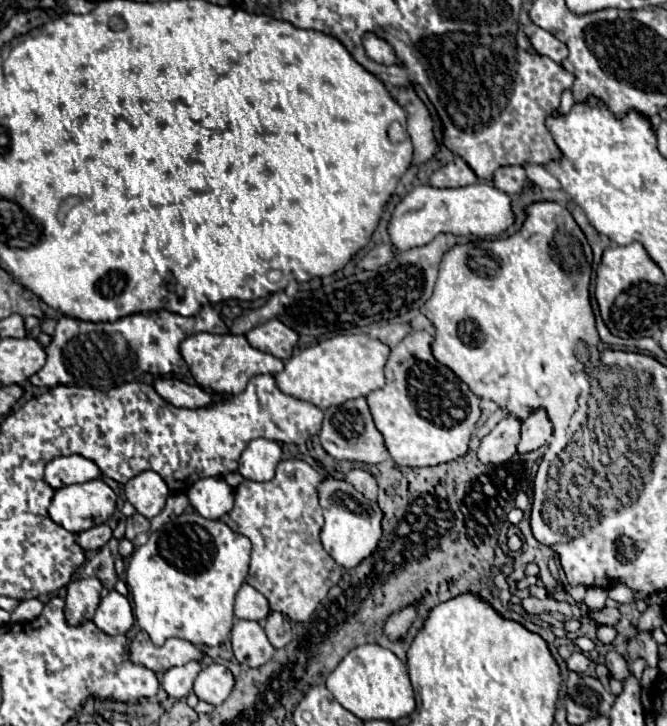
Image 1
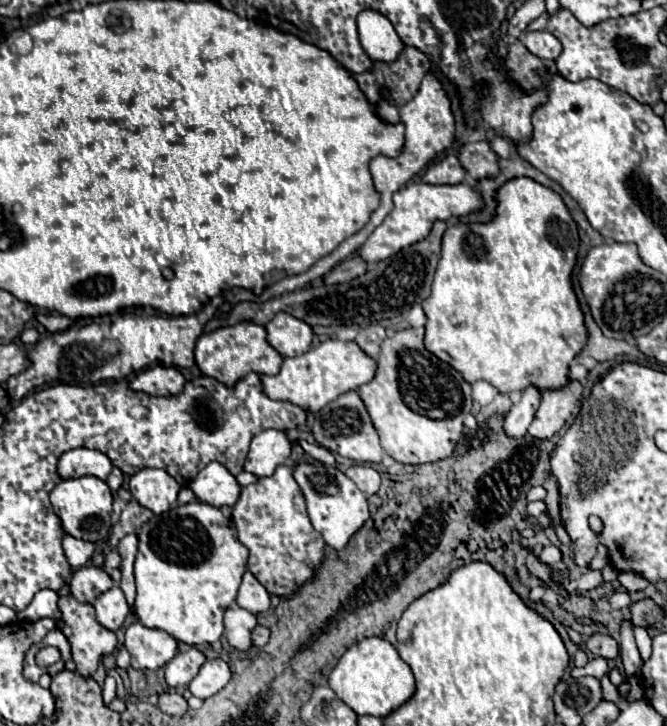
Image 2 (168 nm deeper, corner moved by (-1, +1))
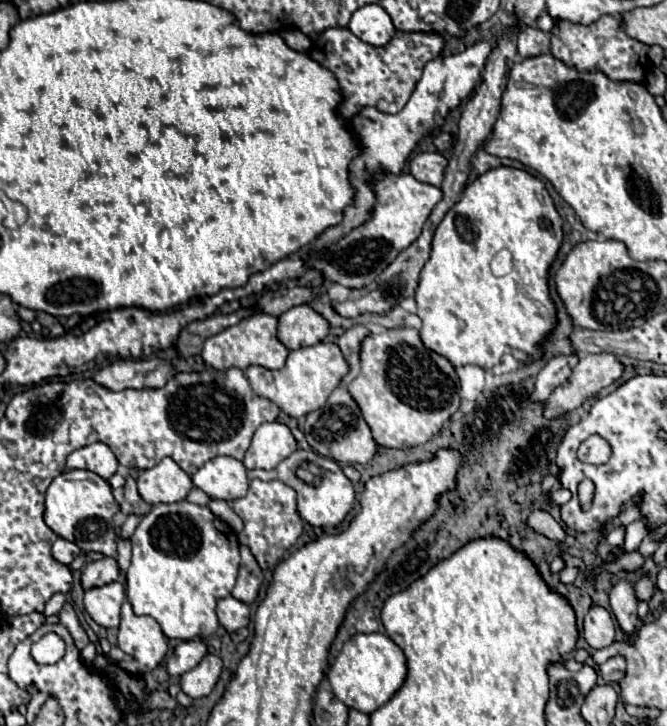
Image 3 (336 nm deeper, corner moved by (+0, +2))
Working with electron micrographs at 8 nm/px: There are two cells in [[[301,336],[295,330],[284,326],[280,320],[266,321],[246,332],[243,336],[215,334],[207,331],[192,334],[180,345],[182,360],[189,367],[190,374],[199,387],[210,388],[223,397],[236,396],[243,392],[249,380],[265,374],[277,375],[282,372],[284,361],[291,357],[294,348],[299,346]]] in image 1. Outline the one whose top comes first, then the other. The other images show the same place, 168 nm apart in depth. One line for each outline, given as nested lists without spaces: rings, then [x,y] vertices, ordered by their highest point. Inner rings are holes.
[[[276,319],[253,327],[244,336],[253,348],[272,354],[282,361],[287,361],[293,355],[294,348],[300,344],[297,340],[302,338],[295,330]]]
[[[207,331],[192,334],[180,345],[182,360],[189,367],[190,374],[199,387],[210,388],[223,397],[236,396],[243,392],[249,380],[265,374],[277,375],[282,372],[284,361],[272,354],[262,352],[250,346],[245,336],[215,334]]]

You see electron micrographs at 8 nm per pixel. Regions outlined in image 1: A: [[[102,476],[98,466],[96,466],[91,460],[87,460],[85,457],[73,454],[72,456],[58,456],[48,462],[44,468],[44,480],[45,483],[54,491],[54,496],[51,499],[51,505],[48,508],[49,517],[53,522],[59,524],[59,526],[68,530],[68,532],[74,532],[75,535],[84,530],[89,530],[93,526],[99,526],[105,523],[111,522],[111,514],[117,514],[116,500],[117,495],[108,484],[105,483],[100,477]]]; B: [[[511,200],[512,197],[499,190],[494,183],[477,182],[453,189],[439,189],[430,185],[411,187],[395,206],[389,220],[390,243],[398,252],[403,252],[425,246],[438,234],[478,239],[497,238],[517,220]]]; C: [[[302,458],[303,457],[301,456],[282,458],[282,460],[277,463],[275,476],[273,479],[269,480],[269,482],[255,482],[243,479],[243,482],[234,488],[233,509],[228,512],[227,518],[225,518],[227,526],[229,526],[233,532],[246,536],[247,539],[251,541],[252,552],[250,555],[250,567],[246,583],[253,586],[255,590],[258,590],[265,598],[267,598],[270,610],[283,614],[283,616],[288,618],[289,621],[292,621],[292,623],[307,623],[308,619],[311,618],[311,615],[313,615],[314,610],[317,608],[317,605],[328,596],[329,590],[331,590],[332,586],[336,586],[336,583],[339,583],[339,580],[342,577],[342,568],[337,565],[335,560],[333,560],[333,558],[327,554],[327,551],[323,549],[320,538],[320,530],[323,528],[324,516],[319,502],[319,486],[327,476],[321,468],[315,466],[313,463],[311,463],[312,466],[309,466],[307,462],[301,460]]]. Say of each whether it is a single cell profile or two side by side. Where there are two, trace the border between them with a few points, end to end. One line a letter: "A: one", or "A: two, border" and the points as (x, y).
A: two, border (99, 478), (95, 477), (86, 481), (63, 485), (54, 491)
B: one
C: one

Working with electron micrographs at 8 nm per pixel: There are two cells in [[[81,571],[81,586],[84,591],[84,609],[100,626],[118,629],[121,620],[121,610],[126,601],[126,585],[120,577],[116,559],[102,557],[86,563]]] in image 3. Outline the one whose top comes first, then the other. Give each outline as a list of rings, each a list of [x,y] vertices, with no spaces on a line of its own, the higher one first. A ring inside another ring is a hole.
[[[102,557],[86,563],[81,571],[83,591],[122,580],[116,559]]]
[[[123,580],[84,591],[84,609],[100,626],[118,629],[122,605],[126,601]]]

